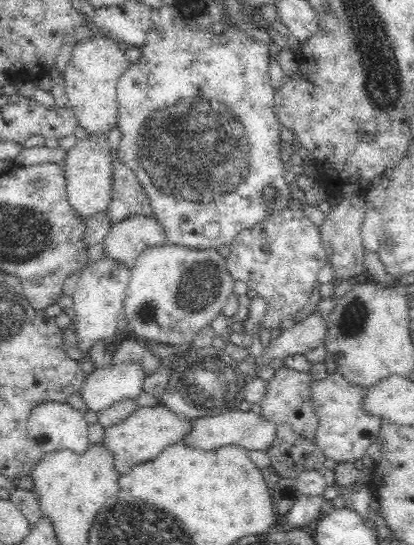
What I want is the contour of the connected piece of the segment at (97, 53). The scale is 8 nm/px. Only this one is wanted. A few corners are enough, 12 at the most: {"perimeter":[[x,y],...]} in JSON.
{"perimeter":[[94,29],[63,71],[89,136],[118,125],[117,83],[131,65]]}

